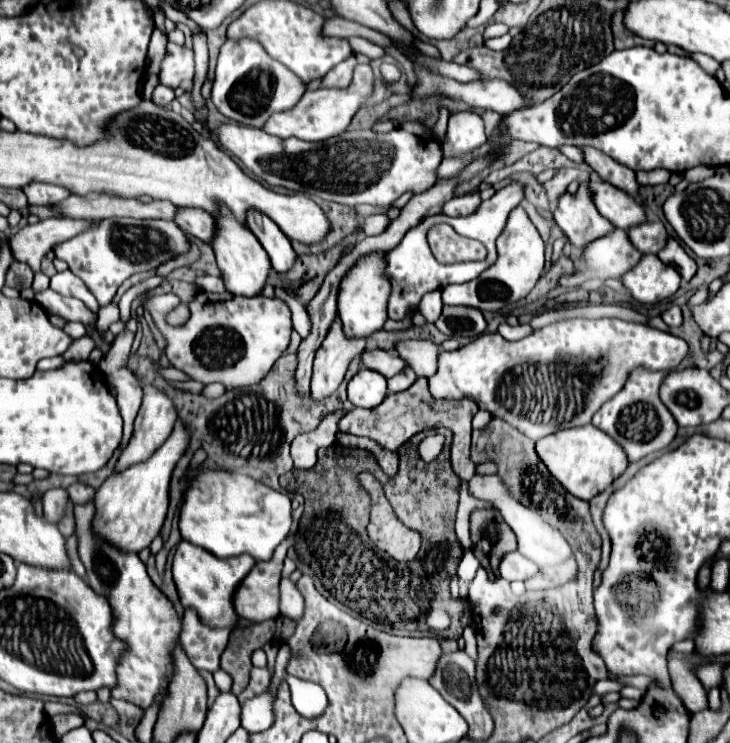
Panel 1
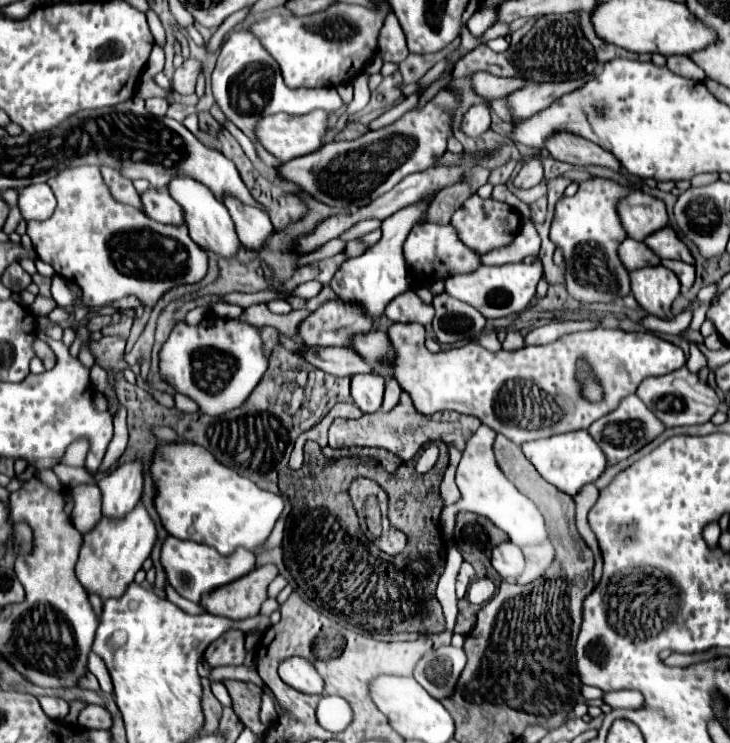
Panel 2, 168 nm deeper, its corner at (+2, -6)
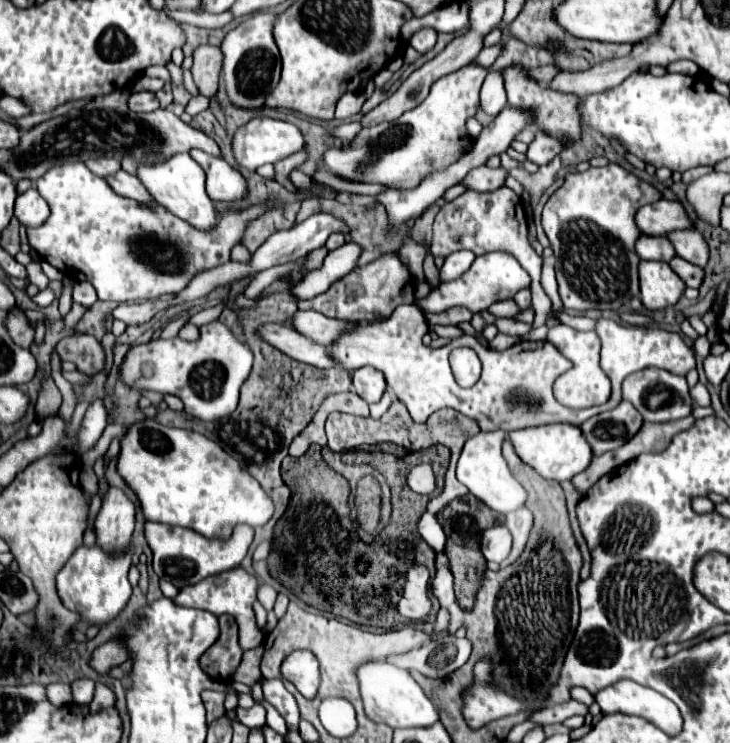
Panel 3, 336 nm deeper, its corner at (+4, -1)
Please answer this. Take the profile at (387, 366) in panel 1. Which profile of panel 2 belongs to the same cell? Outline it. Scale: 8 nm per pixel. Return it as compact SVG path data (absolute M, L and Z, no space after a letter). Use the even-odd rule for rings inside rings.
M302 346L298 354L316 368L330 372L332 376L354 376L354 374L368 374L372 366L364 362L354 350L340 348L340 346Z

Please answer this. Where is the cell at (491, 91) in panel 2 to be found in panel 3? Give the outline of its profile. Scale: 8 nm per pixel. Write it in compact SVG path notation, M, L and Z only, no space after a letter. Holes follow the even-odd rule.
M548 65L548 67L536 67L536 69L530 69L530 71L528 71L528 77L532 77L534 81L538 81L540 85L544 85L544 83L550 81L556 73L558 73L558 69L556 69L554 65Z

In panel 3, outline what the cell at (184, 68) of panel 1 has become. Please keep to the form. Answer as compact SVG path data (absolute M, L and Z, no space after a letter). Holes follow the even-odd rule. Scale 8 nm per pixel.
M200 45L194 51L194 65L192 65L192 77L198 87L198 91L206 97L214 97L218 91L218 79L220 79L220 49L210 45Z

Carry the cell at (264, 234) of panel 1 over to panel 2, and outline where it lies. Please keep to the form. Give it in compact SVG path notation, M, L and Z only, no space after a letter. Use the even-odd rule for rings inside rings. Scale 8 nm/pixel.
M226 194L222 202L228 208L228 212L234 220L238 238L244 246L258 250L268 240L268 236L274 232L274 226L262 208L248 206L230 194Z

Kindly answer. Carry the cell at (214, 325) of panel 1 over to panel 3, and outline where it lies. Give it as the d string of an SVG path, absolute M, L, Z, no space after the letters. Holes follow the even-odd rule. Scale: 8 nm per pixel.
M212 321L212 323L206 323L200 327L200 337L196 341L172 337L172 339L154 339L146 345L132 347L126 353L124 363L122 363L122 379L130 387L136 387L140 391L148 389L148 391L164 393L164 395L166 393L176 395L184 401L186 413L190 413L198 419L204 419L204 421L216 421L224 415L230 415L236 409L240 387L252 371L252 361L254 361L254 355L252 355L250 347L246 347L242 341L238 341L234 337L234 333L222 321Z

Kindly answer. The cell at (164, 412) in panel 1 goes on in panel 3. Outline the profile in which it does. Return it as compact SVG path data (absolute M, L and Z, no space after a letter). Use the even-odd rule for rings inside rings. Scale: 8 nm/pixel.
M110 485L96 515L96 543L110 551L128 547L136 521L134 513L134 503L128 495L120 487Z

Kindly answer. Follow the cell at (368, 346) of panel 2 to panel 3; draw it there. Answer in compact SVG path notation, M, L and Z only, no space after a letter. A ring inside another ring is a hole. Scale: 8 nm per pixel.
M298 311L294 315L292 325L296 327L296 331L300 331L308 339L312 339L324 347L332 347L332 343L336 343L336 339L340 339L342 335L352 333L356 327L360 327L360 323L332 319L322 313L316 313L316 311Z

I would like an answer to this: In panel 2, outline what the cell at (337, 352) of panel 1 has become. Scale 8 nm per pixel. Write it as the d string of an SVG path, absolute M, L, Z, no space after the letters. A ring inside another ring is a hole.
M328 300L298 324L298 336L306 344L346 346L354 334L372 330L374 320L358 304Z

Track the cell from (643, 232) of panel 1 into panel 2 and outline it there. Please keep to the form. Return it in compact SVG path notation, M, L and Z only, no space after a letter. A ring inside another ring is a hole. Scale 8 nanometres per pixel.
M662 228L648 236L644 240L660 258L672 258L672 260L682 260L686 264L694 264L694 258L688 250L688 246L678 238L678 232L674 228Z

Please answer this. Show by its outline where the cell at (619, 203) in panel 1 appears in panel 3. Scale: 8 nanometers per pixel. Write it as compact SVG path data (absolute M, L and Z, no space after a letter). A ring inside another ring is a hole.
M660 199L636 211L636 225L644 235L666 235L674 229L692 227L678 201Z

